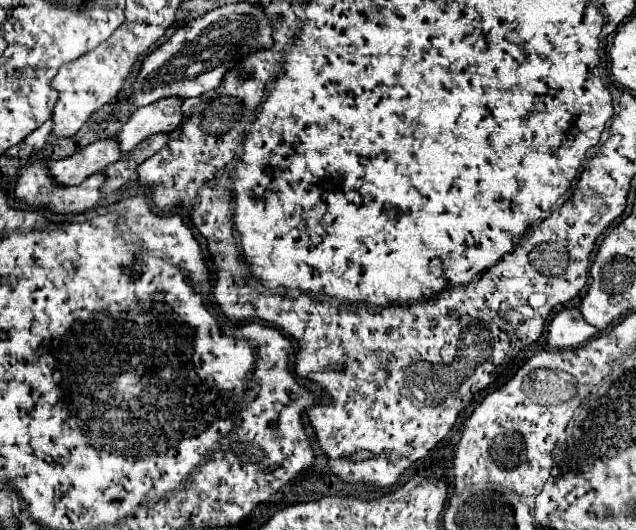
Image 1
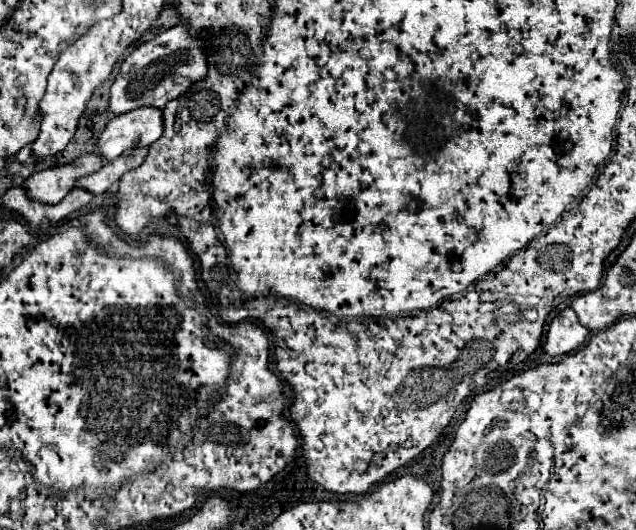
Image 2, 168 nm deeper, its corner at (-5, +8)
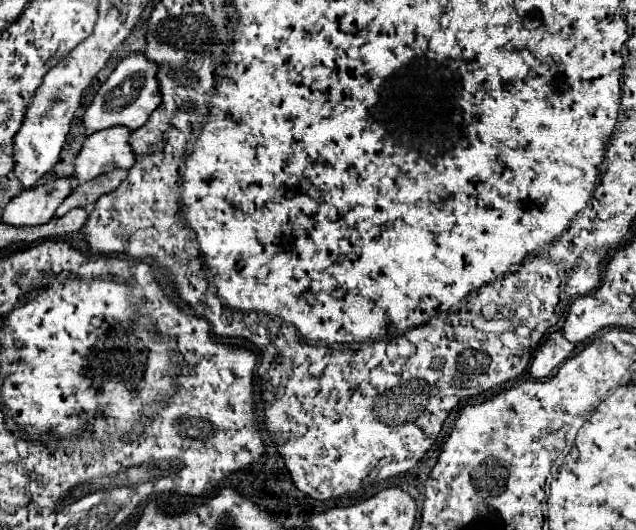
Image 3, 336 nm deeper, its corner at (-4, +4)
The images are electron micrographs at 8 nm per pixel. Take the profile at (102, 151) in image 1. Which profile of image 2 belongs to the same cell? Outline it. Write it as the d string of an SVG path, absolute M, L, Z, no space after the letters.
M91 153L91 155L83 155L83 157L75 159L73 163L37 171L23 183L25 195L33 201L39 201L45 205L55 205L73 189L73 183L79 177L95 173L101 167L103 167L101 157Z

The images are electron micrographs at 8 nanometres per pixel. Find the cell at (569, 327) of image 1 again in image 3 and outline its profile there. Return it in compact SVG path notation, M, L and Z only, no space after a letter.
M562 331L550 333L548 341L536 349L532 365L530 365L530 373L536 379L544 379L544 377L552 375L556 371L556 367L560 367L574 349L576 349L576 345L572 345L568 339L564 339Z

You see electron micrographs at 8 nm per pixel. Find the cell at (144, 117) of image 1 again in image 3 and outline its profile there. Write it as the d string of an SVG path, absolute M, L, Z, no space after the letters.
M116 125L112 129L102 129L88 135L82 151L76 157L76 181L86 183L116 167L130 169L138 159L130 145L130 135L132 129L124 125Z

